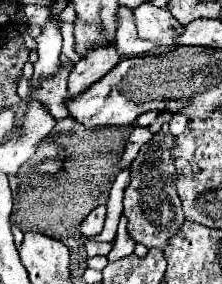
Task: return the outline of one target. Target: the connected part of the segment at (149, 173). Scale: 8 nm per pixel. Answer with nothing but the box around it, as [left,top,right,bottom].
[124,134,186,250]

